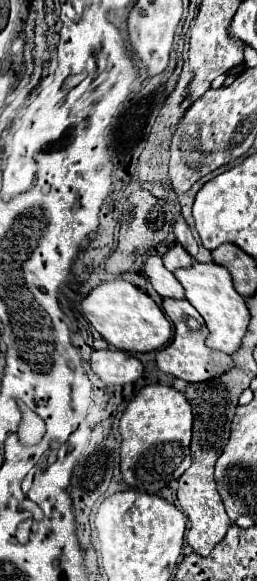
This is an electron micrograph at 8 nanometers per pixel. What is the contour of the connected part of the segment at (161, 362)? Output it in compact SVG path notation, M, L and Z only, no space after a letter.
M162 298L162 310L166 312L166 316L170 318L170 322L174 324L174 338L172 344L166 346L164 350L156 352L156 364L162 372L172 374L176 378L182 378L186 382L204 382L210 378L220 376L222 372L230 370L234 366L232 358L226 356L224 352L218 350L210 350L204 340L208 336L206 324L202 320L202 316L194 310L194 306L188 300L176 300L176 298Z

